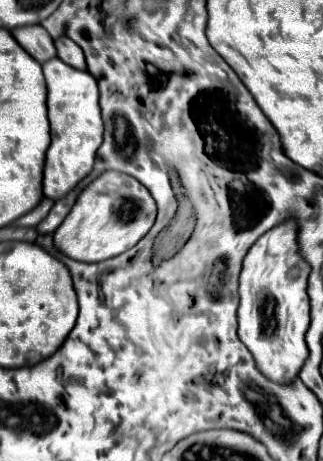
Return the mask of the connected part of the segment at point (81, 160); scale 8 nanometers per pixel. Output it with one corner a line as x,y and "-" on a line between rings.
58,57
46,61
42,65
42,71
48,87
48,121
52,135
52,143
46,153
42,183
44,197
52,197
54,201
58,201
92,171
96,151
102,143
104,125
98,107
98,85
88,71
78,71
62,63

